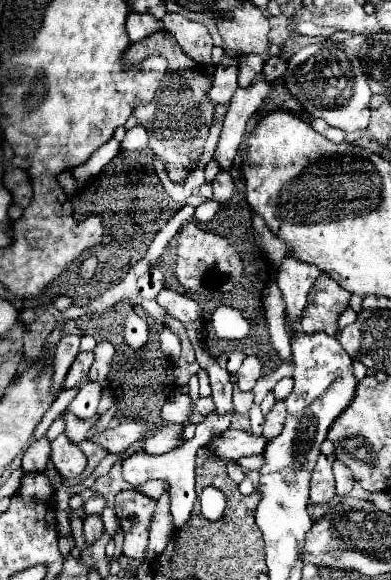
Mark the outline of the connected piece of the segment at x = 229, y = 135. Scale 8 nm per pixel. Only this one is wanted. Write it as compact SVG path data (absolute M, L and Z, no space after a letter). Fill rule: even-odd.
M259 74L251 82L249 88L237 88L235 96L229 102L223 128L221 128L221 136L213 154L213 158L219 162L221 168L225 170L231 168L237 148L241 144L243 132L245 132L245 124L249 122L253 112L261 106L267 92L269 92L269 82L265 82L263 74Z

